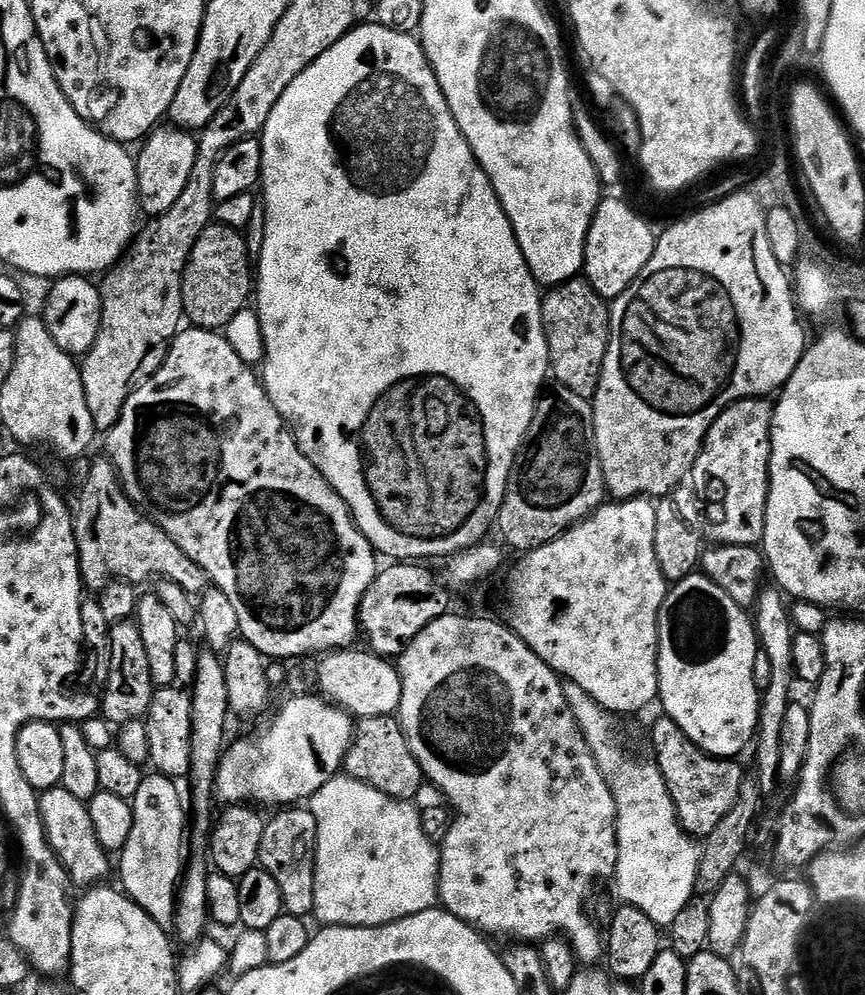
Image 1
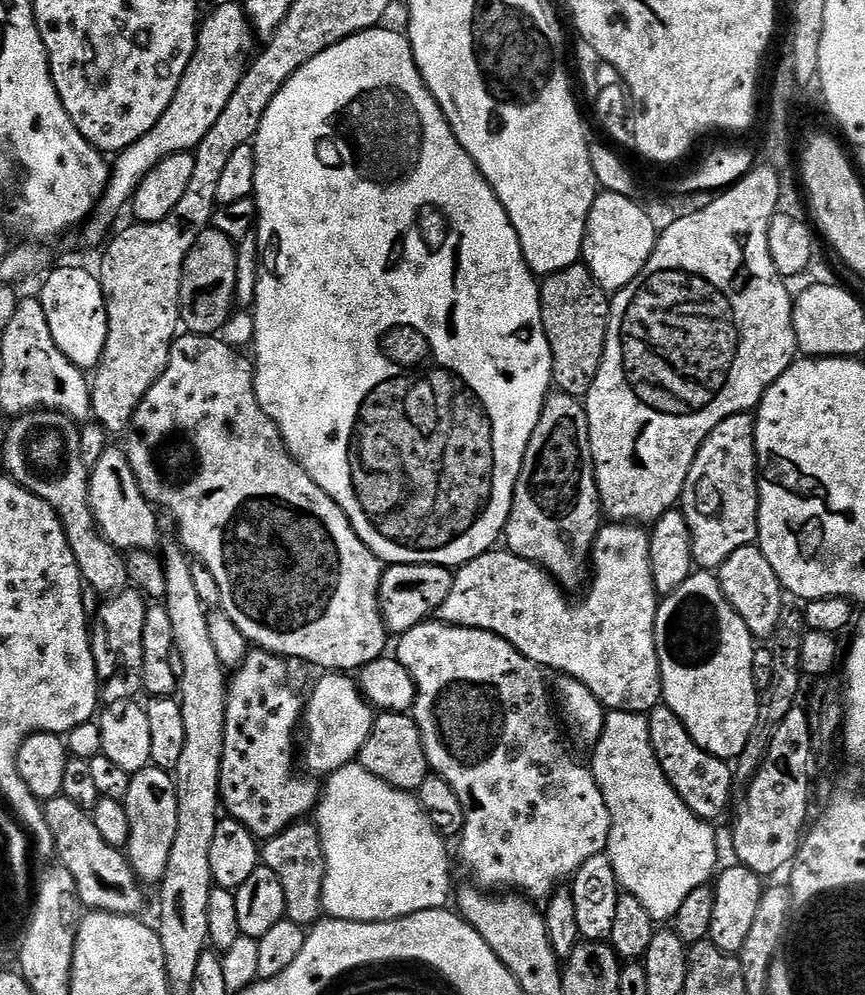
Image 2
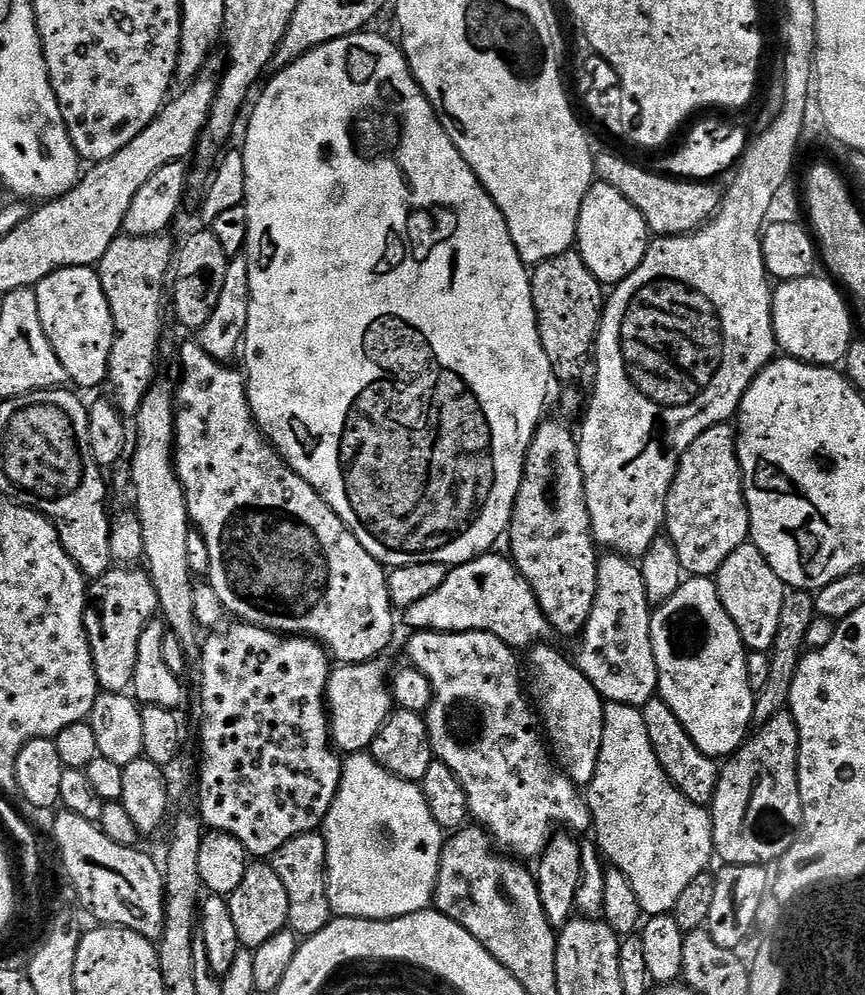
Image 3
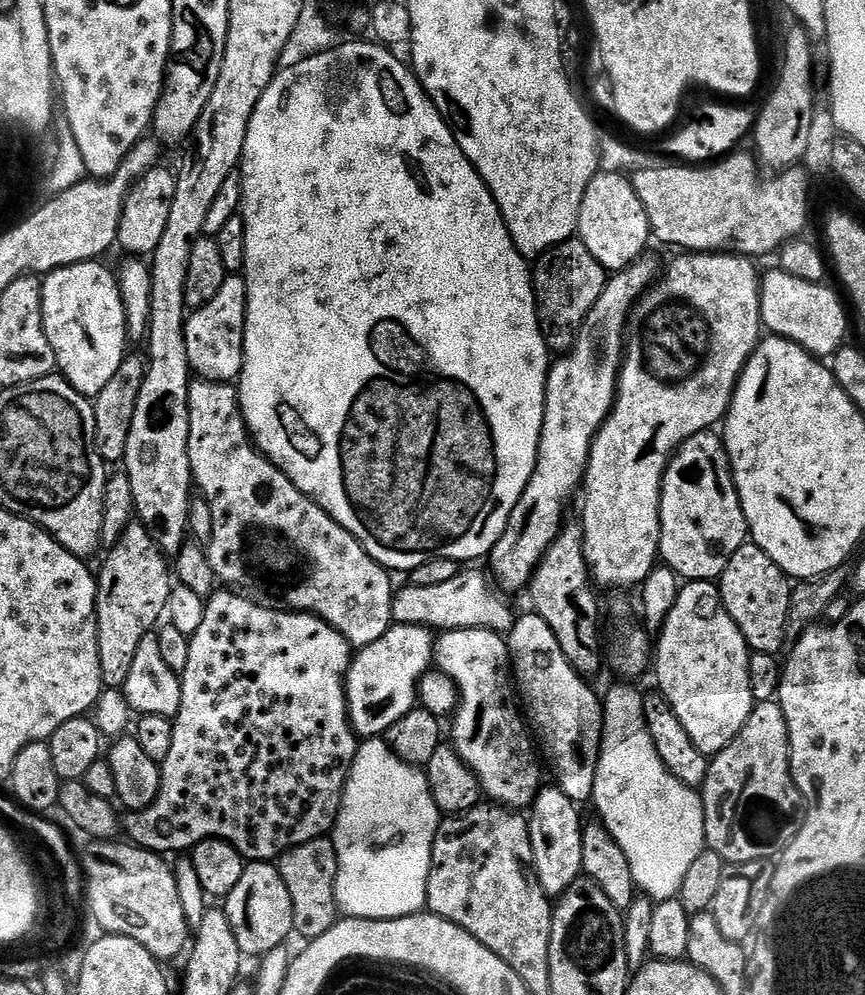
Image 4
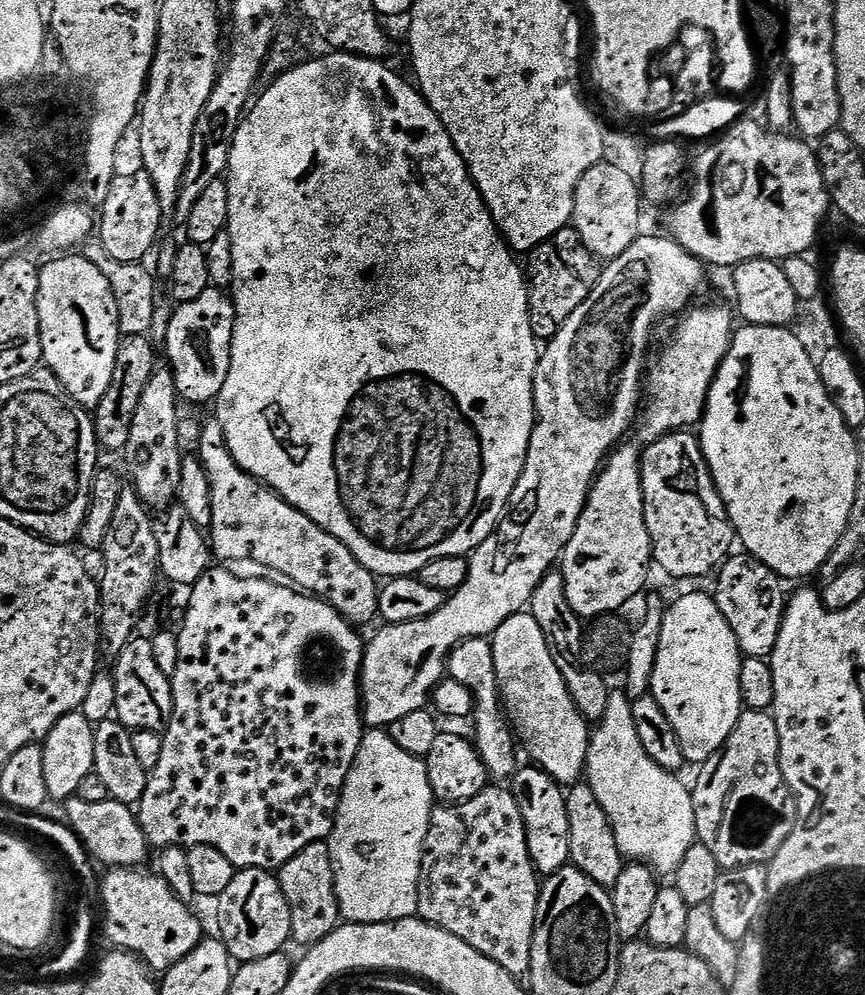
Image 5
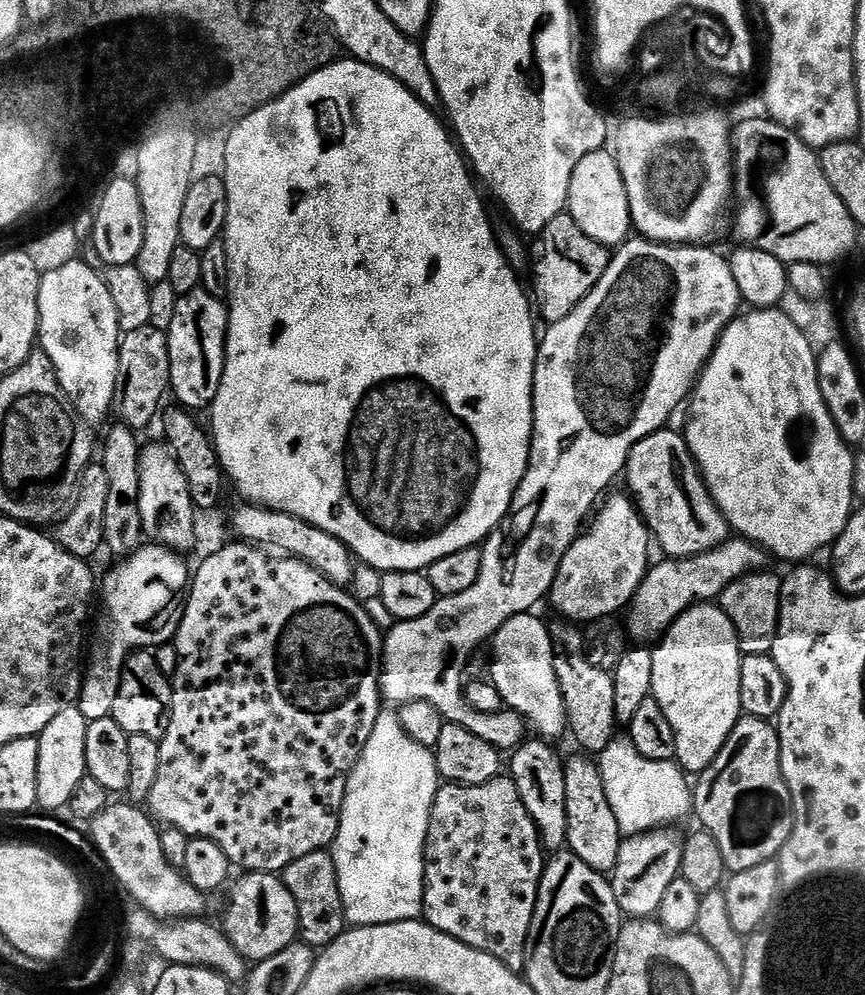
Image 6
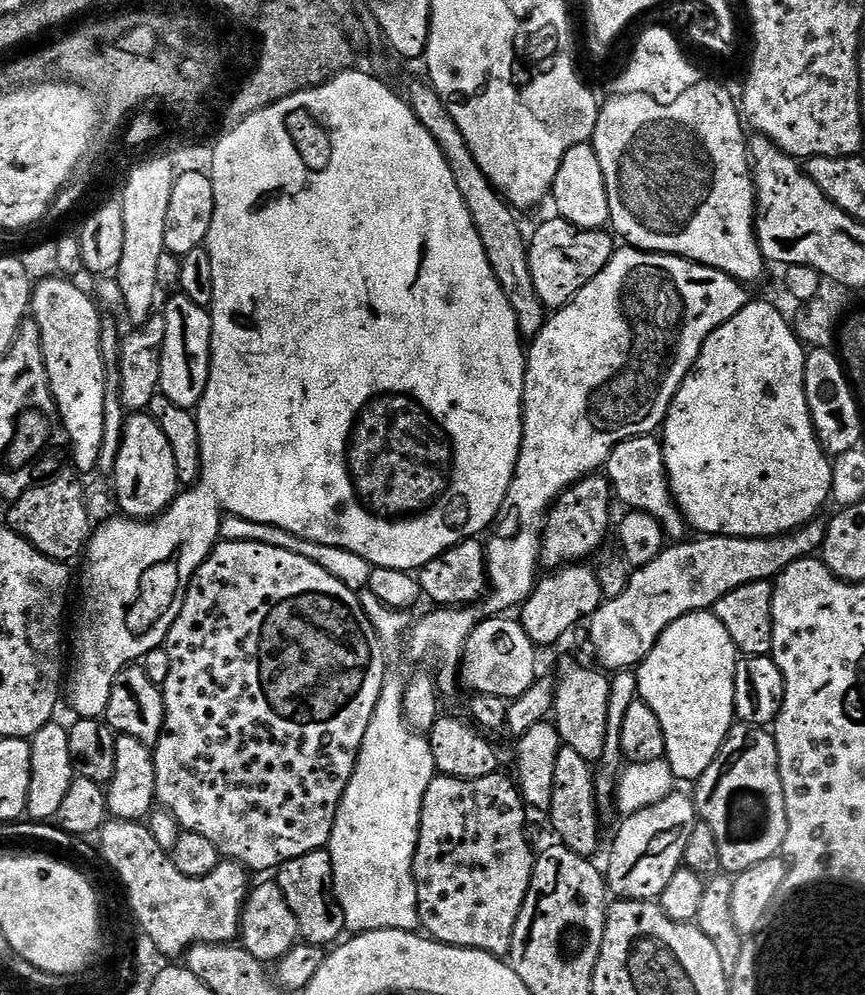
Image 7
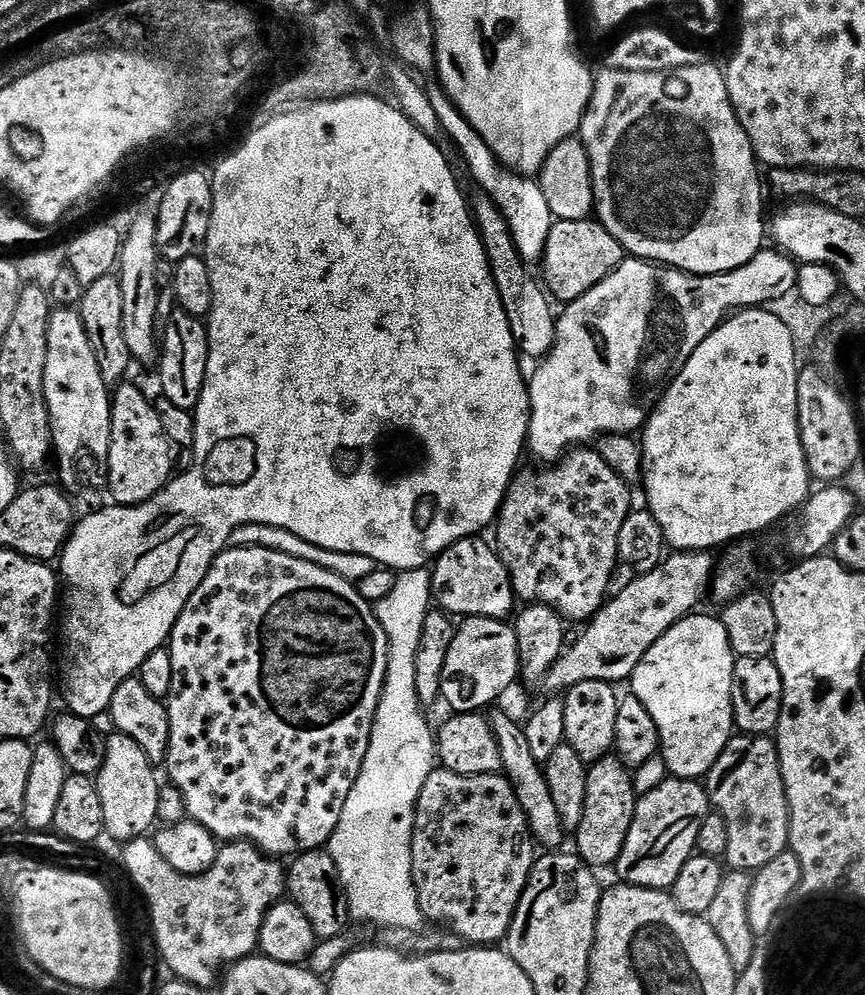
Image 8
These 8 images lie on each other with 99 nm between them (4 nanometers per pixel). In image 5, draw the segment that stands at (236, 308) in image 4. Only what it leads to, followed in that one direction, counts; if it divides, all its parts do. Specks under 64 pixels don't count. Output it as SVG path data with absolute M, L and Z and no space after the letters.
M210 286L198 298L180 304L168 324L168 358L172 362L170 371L176 379L176 391L192 404L204 404L215 401L220 395L222 386L226 386L226 378L230 374L230 358L232 357L232 339L236 325L236 305L227 291L219 292L216 286Z

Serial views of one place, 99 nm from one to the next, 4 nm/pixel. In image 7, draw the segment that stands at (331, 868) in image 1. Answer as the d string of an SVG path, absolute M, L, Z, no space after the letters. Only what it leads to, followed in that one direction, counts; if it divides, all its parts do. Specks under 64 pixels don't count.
M389 671L382 694L378 698L378 706L374 710L374 718L370 718L370 726L366 730L364 745L356 763L356 773L352 775L344 791L332 838L326 849L334 862L336 897L341 900L344 923L356 934L374 930L415 932L420 928L420 915L416 909L418 890L412 868L416 865L416 843L420 837L420 815L426 790L438 773L432 747L421 733L413 732L408 727L408 722L404 719L405 707L405 677Z

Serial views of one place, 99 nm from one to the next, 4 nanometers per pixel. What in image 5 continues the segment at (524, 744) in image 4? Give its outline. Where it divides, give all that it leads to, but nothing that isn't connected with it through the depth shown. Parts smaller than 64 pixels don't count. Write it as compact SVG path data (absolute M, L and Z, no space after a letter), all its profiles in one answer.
M491 639L462 641L448 659L447 671L450 673L451 679L462 682L475 696L476 736L474 735L474 743L477 750L480 751L480 757L484 759L485 766L488 767L489 773L495 779L496 776L500 779L497 781L504 782L508 775L509 779L517 771L516 744L518 745L518 740L506 719L505 709L502 707L502 697L496 682L496 666Z

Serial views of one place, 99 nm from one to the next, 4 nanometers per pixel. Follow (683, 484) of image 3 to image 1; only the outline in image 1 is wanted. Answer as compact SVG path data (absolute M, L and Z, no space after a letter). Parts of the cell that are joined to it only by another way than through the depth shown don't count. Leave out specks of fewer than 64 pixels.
M753 398L750 400L740 400L737 404L731 404L719 416L719 418L712 423L712 429L708 431L708 438L704 442L704 447L700 449L700 456L693 464L690 473L690 484L694 489L695 495L702 501L703 507L706 509L706 536L713 545L718 544L751 544L753 546L759 545L764 538L764 527L766 526L766 506L768 505L768 467L770 466L770 454L772 453L772 410L774 404L768 398Z

